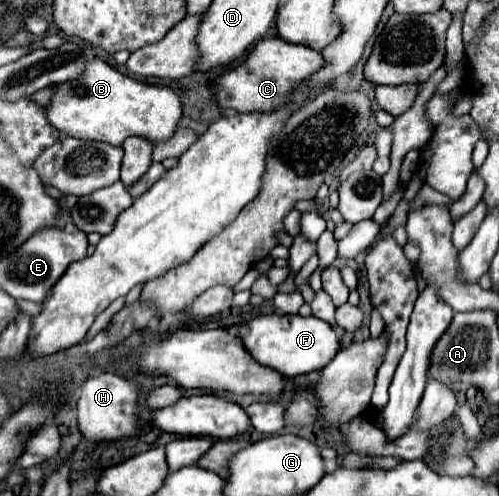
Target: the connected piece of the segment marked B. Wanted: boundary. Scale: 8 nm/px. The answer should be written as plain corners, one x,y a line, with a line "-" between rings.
101,58
87,62
79,78
59,84
47,104
47,120
59,132
121,146
127,136
143,136
151,142
169,138
181,118
181,102
171,88
151,86
119,74

